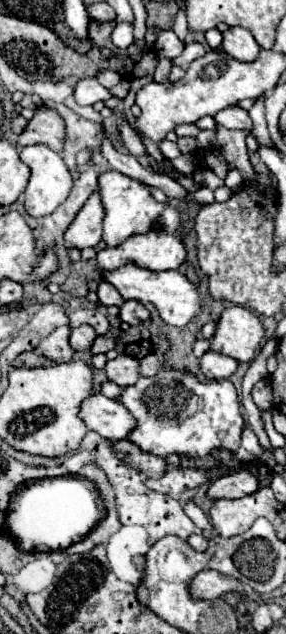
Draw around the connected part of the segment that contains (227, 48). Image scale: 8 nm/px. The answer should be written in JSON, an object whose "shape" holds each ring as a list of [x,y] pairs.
{"shape":[[[229,27],[223,31],[223,51],[239,61],[253,61],[259,53],[259,45],[253,35],[243,27]]]}

